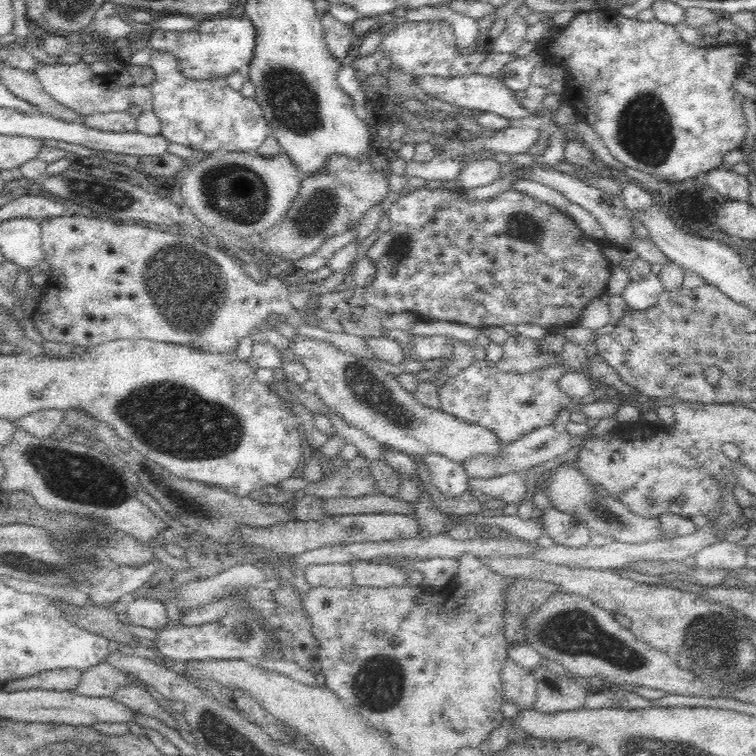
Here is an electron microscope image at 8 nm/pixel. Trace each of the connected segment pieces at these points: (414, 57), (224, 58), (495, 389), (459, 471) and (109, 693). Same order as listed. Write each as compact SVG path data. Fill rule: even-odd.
M493 17L493 20L482 29L483 36L477 40L477 45L470 53L458 51L458 41L455 39L454 29L447 22L410 22L400 23L389 33L386 33L379 44L380 52L388 55L391 64L401 70L402 73L416 76L468 76L478 71L478 66L486 60L483 56L488 46L504 32L507 20ZM486 40L490 40L487 42ZM487 44L487 45L486 45Z
M244 17L202 18L200 24L189 31L170 32L154 28L149 34L152 36L148 38L148 47L177 58L182 74L194 80L227 77L242 66L249 65L254 56L256 31L253 23Z
M554 353L554 361L556 364L552 366L544 366L538 370L526 373L502 372L496 366L494 361L483 359L474 361L468 368L463 368L456 376L443 378L439 384L439 410L454 416L458 420L464 422L473 422L480 426L491 430L500 442L509 444L514 440L518 440L524 434L548 426L556 419L557 415L565 411L567 405L571 403L571 398L564 394L564 391L558 387L560 376L564 376L568 371L564 364L559 364L560 353Z
M425 454L417 458L428 466L431 484L440 491L440 496L455 499L466 497L469 476L461 464L438 454Z
M104 662L84 671L78 686L72 691L80 694L80 696L104 698L112 697L120 686L126 686L126 684L135 684L140 688L145 688L145 685L142 683L138 679L130 679L120 670Z

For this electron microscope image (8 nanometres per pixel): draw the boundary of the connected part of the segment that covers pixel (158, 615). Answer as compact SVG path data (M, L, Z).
M145 596L142 599L131 600L126 612L126 619L132 625L143 628L161 629L168 626L170 619L166 615L164 602L158 602Z

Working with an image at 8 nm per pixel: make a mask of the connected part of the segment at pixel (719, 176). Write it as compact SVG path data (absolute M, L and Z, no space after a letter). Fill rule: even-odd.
M717 168L707 173L703 185L708 186L717 195L726 196L729 200L748 200L750 184L747 174L738 175Z

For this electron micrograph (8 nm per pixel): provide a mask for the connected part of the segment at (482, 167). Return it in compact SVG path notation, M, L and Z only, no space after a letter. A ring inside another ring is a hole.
M489 156L467 163L455 180L446 182L446 188L462 194L468 190L492 184L500 174L501 165Z

